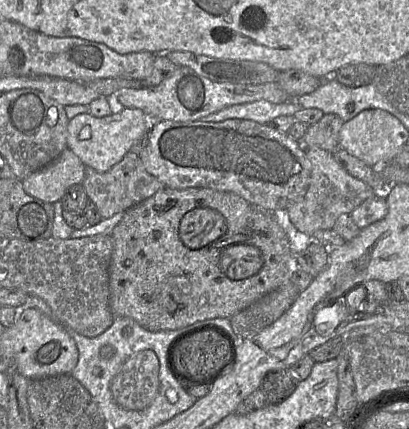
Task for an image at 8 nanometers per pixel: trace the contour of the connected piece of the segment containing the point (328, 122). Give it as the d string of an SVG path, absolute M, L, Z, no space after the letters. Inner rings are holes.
M324 114L315 124L309 126L301 144L304 147L318 147L334 152L339 148L339 134L344 121L335 114Z

